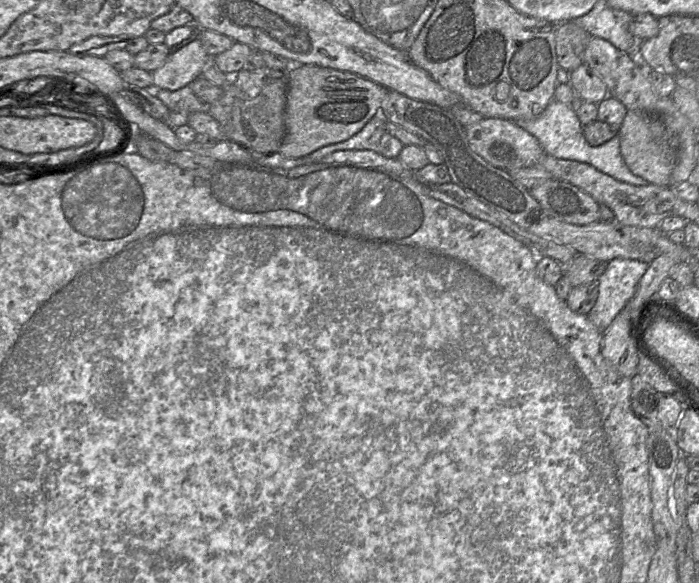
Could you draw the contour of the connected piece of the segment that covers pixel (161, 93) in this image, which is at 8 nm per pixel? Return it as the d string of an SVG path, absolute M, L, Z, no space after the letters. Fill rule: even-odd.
M189 85L176 91L154 89L154 95L169 109L169 115L165 123L172 129L186 125L189 115L193 112L209 113L211 104L200 100Z

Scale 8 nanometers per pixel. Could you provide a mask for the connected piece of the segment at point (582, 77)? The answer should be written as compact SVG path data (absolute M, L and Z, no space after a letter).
M587 64L570 72L569 83L584 102L598 104L608 96L606 84Z

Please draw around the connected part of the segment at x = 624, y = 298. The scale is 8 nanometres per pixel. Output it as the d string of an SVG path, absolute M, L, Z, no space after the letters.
M615 258L606 264L604 272L598 277L597 299L587 314L589 320L604 332L611 324L616 315L624 308L626 303L633 297L638 282L648 269L649 263L640 260Z

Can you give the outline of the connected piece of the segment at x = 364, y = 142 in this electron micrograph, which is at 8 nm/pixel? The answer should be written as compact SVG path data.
M376 114L358 133L351 138L321 147L311 154L301 157L304 165L318 162L322 158L338 151L367 150L386 158L397 158L404 145L386 130L387 120L382 114Z

